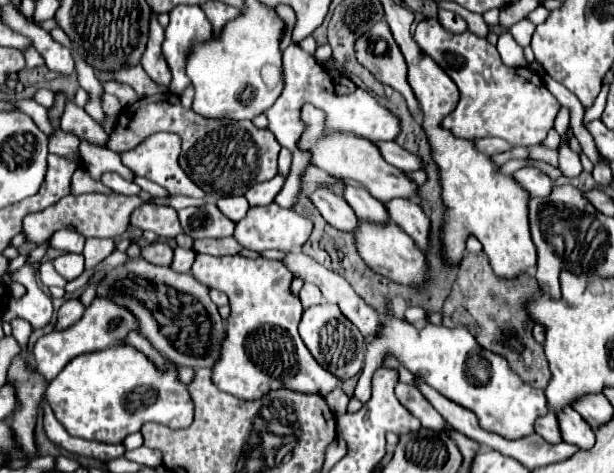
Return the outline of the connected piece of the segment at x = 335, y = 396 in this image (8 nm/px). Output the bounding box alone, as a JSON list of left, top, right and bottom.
[325,386,351,418]

